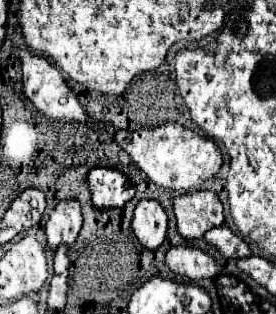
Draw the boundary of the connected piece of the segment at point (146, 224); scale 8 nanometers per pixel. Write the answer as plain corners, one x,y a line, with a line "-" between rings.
142,199
134,209
132,231
146,249
158,249
166,237
168,215
158,201

